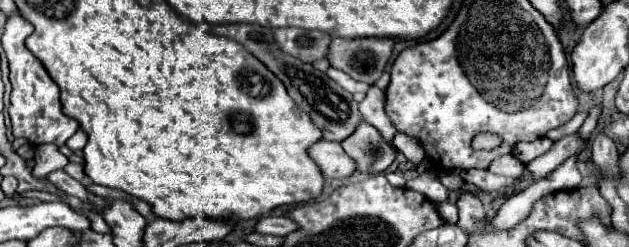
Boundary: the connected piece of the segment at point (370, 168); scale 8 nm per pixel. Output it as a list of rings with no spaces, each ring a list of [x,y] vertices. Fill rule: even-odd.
[[[364,120],[348,140],[344,138],[342,148],[356,162],[356,170],[362,174],[382,174],[396,158],[396,148]]]

